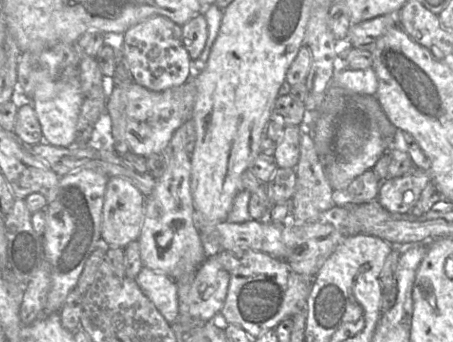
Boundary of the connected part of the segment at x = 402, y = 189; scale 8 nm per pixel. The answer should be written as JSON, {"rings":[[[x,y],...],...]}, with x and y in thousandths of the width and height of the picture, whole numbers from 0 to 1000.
{"rings":[[[923,494],[885,518],[850,523],[837,544],[832,588],[863,623],[905,623],[947,526],[945,509]]]}

